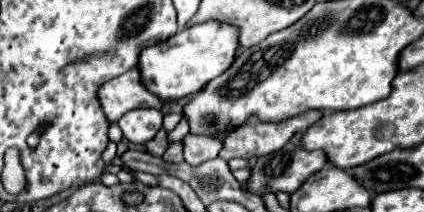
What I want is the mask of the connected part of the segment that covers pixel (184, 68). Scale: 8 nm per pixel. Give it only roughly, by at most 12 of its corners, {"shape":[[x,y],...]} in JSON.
{"shape":[[210,19],[146,47],[164,101],[198,93],[234,61],[238,29]]}

